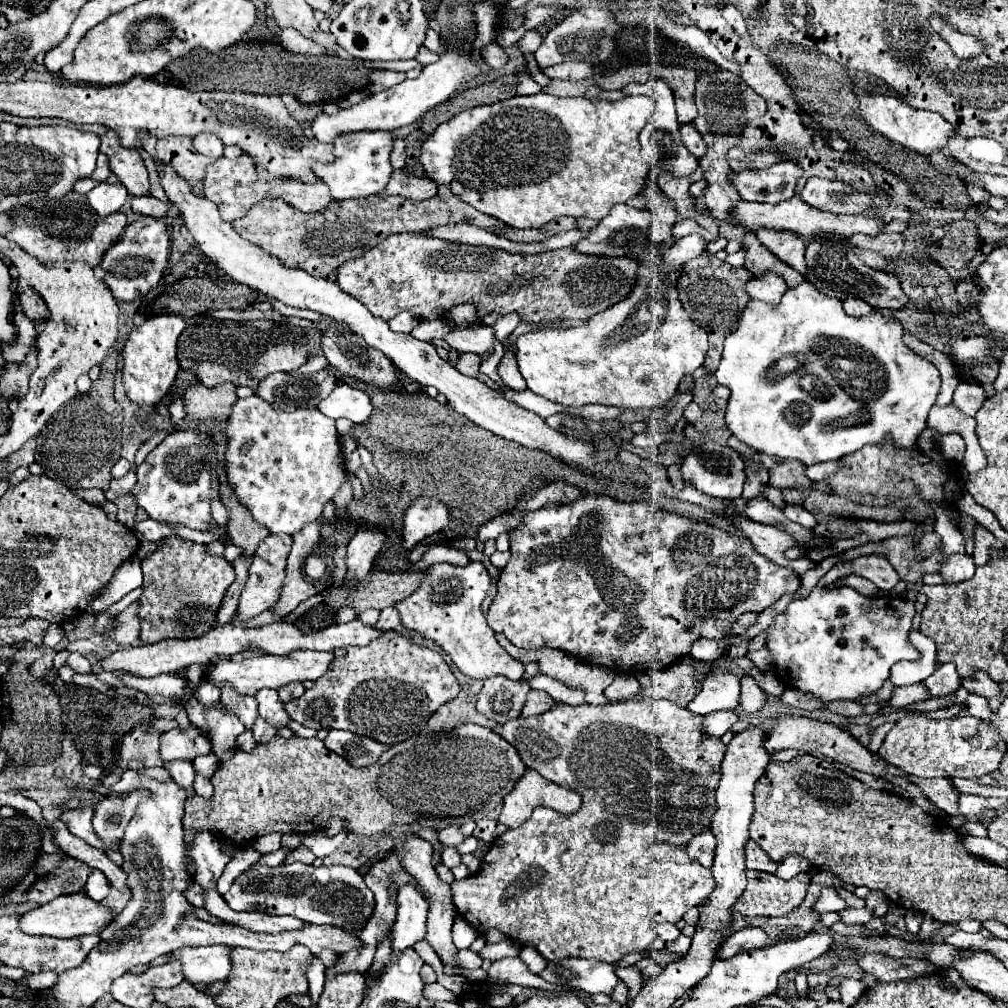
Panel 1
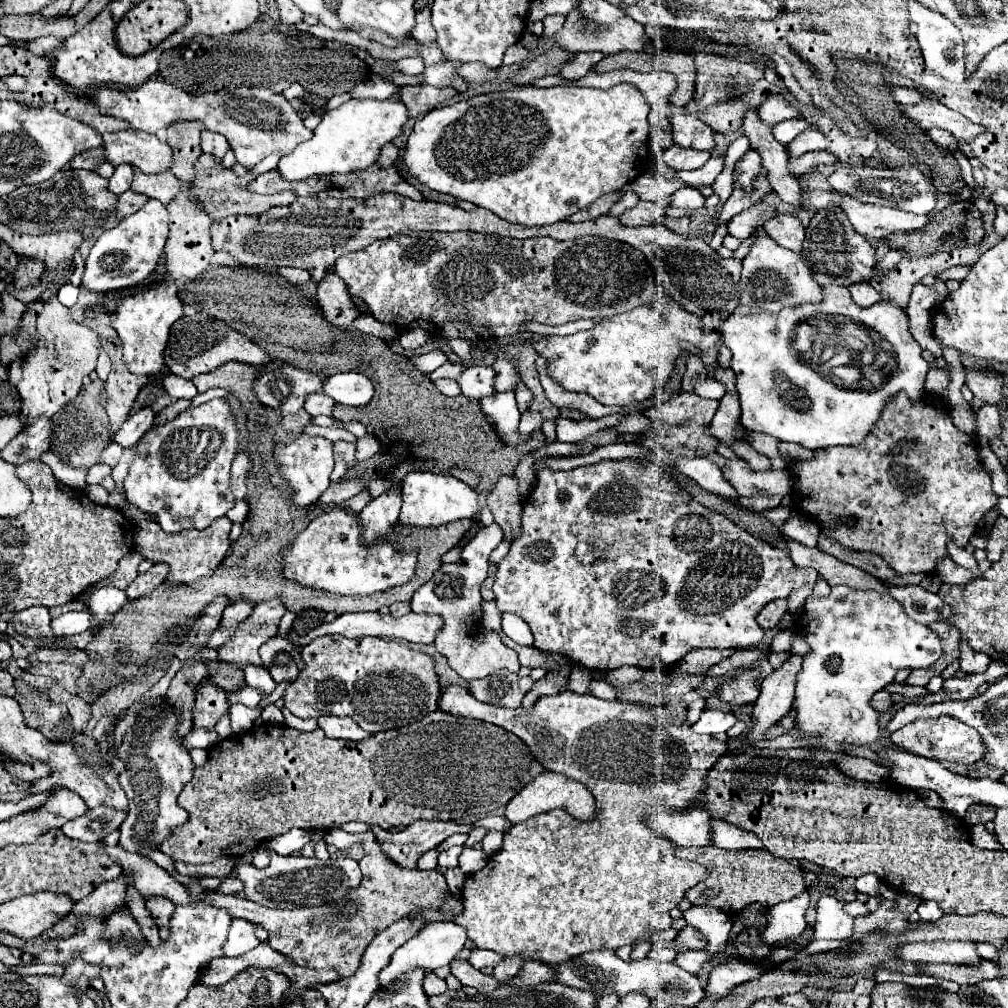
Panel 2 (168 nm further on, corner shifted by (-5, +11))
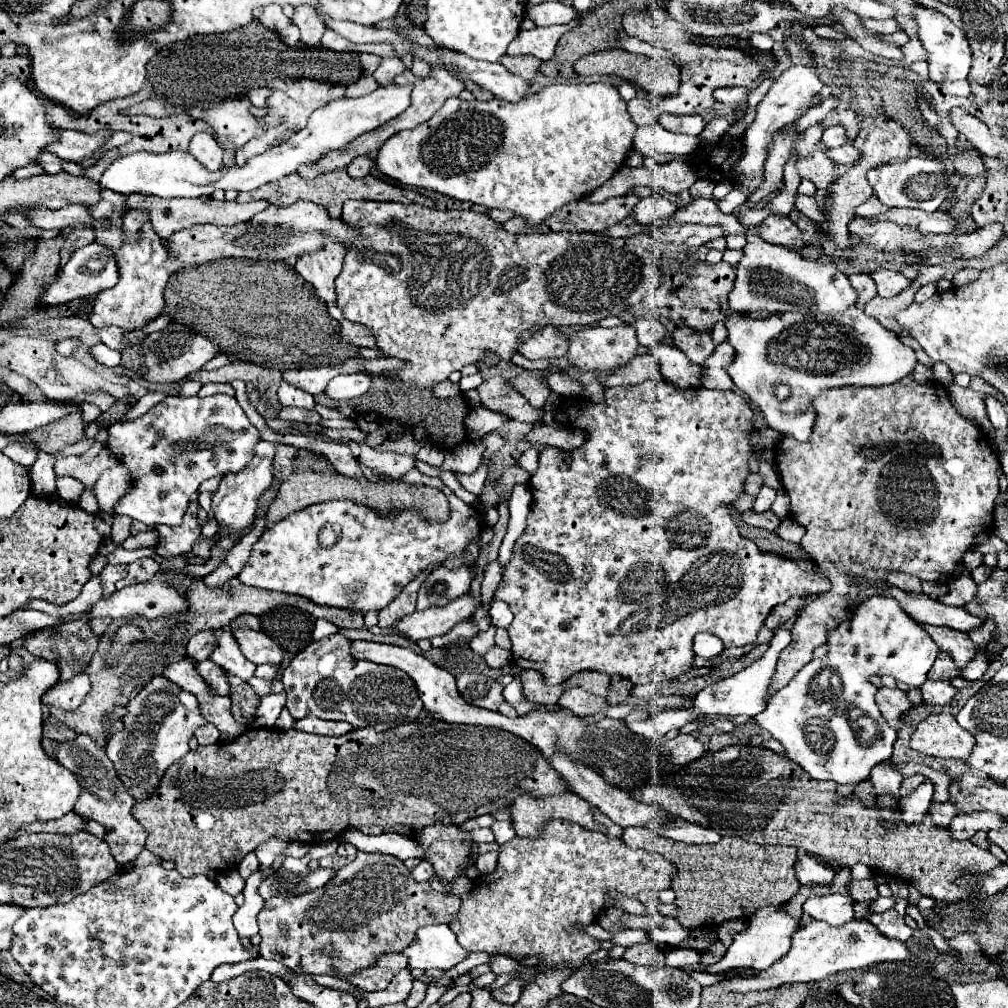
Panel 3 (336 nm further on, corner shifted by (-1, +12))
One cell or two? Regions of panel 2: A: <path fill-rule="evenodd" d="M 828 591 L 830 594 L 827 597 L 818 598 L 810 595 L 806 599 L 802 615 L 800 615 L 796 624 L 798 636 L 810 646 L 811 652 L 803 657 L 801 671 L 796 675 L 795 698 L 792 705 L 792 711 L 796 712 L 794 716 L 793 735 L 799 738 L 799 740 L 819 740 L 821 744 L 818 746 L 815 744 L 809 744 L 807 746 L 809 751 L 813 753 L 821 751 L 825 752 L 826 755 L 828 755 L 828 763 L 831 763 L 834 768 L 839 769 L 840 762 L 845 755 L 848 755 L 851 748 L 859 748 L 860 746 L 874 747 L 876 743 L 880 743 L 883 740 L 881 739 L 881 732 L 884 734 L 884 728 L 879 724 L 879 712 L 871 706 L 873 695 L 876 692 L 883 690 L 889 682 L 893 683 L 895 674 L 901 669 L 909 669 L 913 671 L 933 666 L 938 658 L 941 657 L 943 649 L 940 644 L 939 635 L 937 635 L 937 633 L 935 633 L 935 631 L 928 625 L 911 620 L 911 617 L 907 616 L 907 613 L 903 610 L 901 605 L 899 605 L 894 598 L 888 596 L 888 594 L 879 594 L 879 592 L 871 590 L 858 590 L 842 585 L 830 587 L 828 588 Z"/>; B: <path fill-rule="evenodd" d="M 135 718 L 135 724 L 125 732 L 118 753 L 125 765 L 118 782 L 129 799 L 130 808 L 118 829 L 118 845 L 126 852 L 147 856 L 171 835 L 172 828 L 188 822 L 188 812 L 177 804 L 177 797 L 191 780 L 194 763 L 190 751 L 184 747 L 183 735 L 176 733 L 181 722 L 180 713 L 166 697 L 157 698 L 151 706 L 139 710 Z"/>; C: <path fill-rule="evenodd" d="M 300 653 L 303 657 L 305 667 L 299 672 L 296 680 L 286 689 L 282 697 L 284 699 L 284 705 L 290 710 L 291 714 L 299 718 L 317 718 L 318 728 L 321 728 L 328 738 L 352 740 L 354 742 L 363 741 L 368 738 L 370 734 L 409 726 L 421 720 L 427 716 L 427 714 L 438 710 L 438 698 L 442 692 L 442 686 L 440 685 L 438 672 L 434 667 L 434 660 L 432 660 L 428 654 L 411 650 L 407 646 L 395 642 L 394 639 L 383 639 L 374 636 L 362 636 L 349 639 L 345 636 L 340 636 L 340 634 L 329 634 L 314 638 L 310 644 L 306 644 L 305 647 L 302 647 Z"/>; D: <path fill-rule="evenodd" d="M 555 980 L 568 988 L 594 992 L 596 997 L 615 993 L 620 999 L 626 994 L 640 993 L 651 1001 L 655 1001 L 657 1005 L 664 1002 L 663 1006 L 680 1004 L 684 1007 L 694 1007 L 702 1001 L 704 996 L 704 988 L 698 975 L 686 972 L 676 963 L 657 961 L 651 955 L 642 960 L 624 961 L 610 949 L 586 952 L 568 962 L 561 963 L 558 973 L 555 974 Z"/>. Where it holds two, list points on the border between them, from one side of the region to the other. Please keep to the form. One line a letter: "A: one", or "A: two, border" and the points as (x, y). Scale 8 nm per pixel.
A: one
B: one
C: two, border (318, 719), (324, 714), (348, 716), (370, 733)
D: one

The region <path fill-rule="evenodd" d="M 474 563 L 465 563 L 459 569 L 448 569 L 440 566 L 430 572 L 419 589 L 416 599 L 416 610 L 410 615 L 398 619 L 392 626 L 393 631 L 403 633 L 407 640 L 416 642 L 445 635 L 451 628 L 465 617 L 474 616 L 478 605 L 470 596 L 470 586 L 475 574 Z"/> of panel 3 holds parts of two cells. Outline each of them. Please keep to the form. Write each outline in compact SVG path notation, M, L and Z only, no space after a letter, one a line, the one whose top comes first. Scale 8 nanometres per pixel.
M465 563L459 569L440 566L430 572L419 589L416 610L424 611L437 608L470 593L471 582L475 574L474 563Z
M466 593L447 605L424 611L415 610L414 613L398 619L392 628L413 642L421 639L431 640L432 637L445 635L465 617L474 616L477 609L476 600L470 596L470 593Z

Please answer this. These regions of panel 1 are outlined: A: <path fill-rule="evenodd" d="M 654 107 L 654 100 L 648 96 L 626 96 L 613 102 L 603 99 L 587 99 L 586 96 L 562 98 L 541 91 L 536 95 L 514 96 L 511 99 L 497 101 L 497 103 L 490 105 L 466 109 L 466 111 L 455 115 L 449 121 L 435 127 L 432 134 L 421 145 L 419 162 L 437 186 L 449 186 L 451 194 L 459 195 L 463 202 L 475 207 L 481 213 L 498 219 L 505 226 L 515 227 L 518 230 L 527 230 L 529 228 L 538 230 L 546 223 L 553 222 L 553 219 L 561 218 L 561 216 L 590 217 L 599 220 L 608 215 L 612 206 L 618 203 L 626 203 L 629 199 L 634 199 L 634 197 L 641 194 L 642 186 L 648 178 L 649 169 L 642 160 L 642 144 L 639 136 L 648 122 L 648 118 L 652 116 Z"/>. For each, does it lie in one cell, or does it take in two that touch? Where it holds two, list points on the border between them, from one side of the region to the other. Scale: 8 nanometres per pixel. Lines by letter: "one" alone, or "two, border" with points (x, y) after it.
A: one

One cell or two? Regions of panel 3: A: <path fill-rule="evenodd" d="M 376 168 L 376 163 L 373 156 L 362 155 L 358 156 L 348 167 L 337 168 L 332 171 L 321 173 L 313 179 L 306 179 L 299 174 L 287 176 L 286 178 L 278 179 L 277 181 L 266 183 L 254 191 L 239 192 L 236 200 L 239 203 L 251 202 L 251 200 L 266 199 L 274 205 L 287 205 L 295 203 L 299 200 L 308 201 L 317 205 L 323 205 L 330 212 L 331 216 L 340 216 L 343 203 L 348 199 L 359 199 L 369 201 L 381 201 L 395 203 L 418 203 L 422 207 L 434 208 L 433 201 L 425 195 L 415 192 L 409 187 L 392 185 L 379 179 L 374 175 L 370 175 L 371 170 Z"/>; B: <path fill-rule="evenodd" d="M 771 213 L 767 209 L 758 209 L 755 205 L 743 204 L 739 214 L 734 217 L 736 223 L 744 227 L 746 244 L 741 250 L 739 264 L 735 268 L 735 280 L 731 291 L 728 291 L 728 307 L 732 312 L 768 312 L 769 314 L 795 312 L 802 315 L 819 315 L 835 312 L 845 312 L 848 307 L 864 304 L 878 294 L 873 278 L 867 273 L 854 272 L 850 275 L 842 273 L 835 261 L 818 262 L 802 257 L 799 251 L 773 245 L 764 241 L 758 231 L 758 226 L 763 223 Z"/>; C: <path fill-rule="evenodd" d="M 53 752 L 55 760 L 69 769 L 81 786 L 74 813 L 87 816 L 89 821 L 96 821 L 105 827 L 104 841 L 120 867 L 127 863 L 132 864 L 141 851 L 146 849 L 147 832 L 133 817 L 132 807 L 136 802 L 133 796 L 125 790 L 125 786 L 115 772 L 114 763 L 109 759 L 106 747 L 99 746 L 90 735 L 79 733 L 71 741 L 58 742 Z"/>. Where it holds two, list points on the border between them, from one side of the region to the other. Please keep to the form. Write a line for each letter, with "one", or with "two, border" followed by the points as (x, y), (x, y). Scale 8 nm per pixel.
A: two, border (346, 167), (346, 170), (356, 177), (369, 174)
B: two, border (848, 276), (849, 284), (856, 294), (858, 304)
C: one

